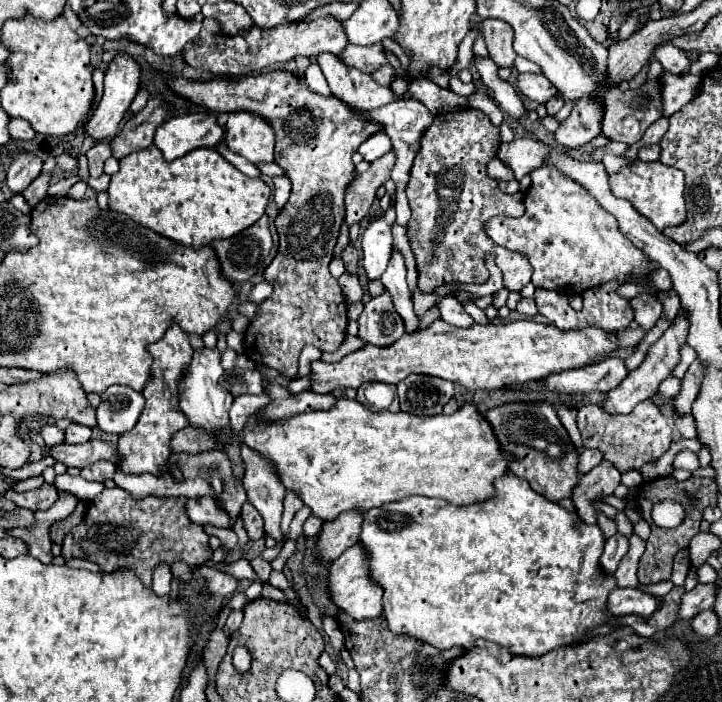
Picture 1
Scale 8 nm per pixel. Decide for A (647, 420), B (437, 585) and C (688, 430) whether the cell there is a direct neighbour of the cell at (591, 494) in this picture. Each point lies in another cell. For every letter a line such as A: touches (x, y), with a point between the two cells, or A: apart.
A: touches (613, 466)
B: touches (584, 521)
C: apart

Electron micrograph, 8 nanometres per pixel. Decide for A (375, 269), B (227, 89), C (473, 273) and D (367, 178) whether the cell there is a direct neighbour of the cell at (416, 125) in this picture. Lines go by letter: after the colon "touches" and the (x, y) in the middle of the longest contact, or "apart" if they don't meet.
A: touches (395, 212)
B: touches (370, 121)
C: touches (410, 170)
D: touches (393, 163)

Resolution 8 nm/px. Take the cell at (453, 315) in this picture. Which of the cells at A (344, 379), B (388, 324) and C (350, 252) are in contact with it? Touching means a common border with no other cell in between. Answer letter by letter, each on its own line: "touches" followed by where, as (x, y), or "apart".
A: touches (455, 325)
B: apart
C: apart

